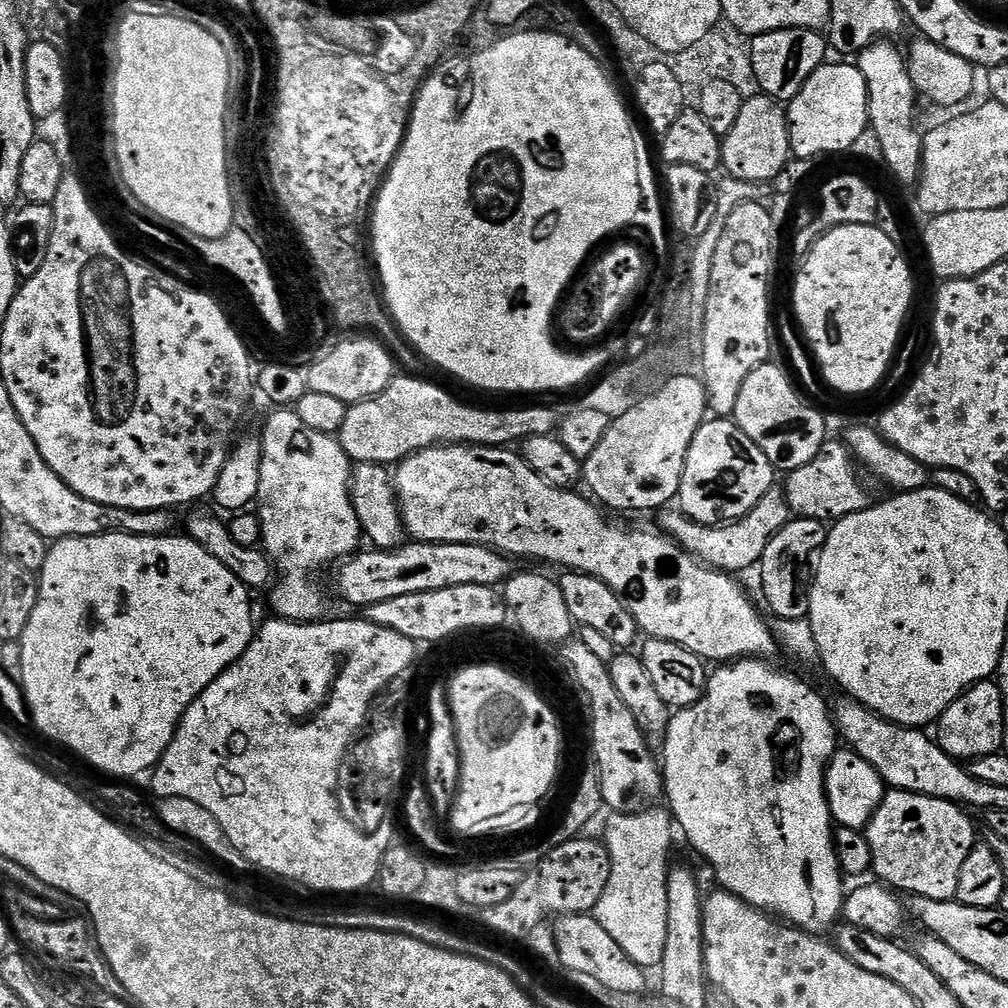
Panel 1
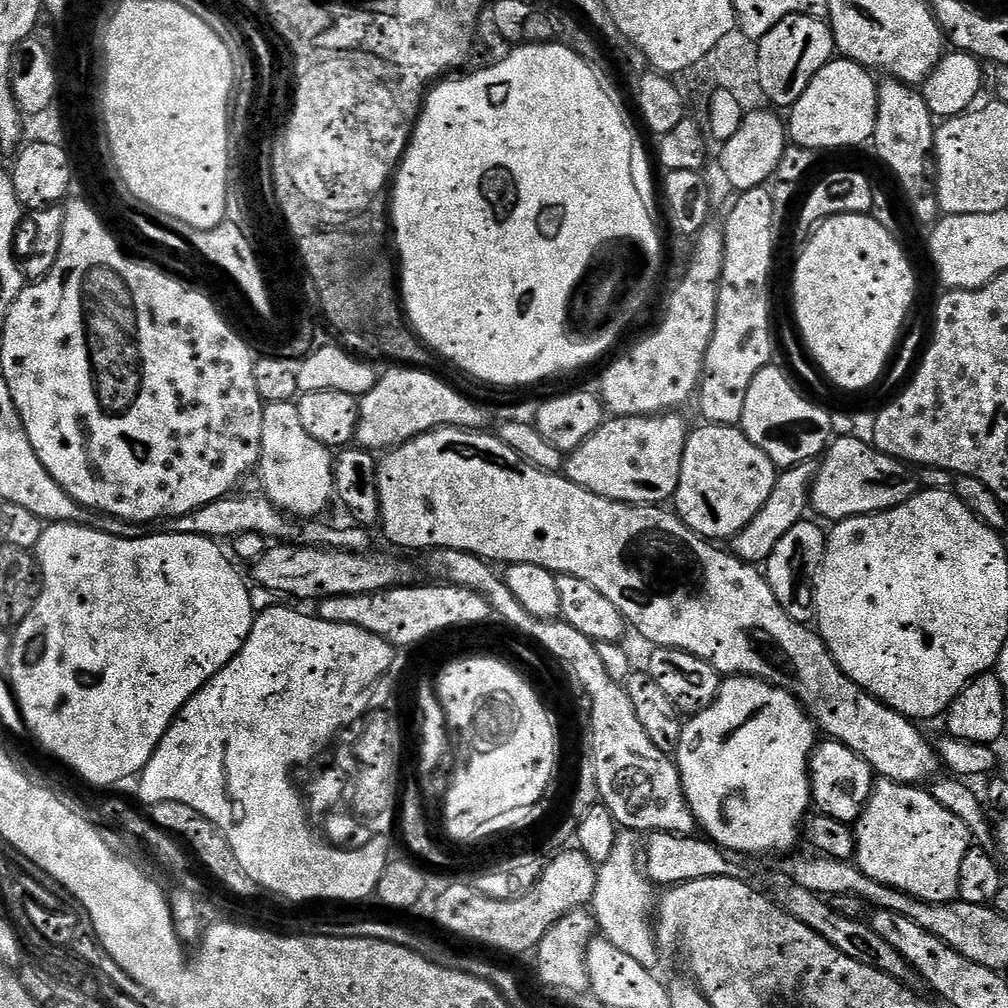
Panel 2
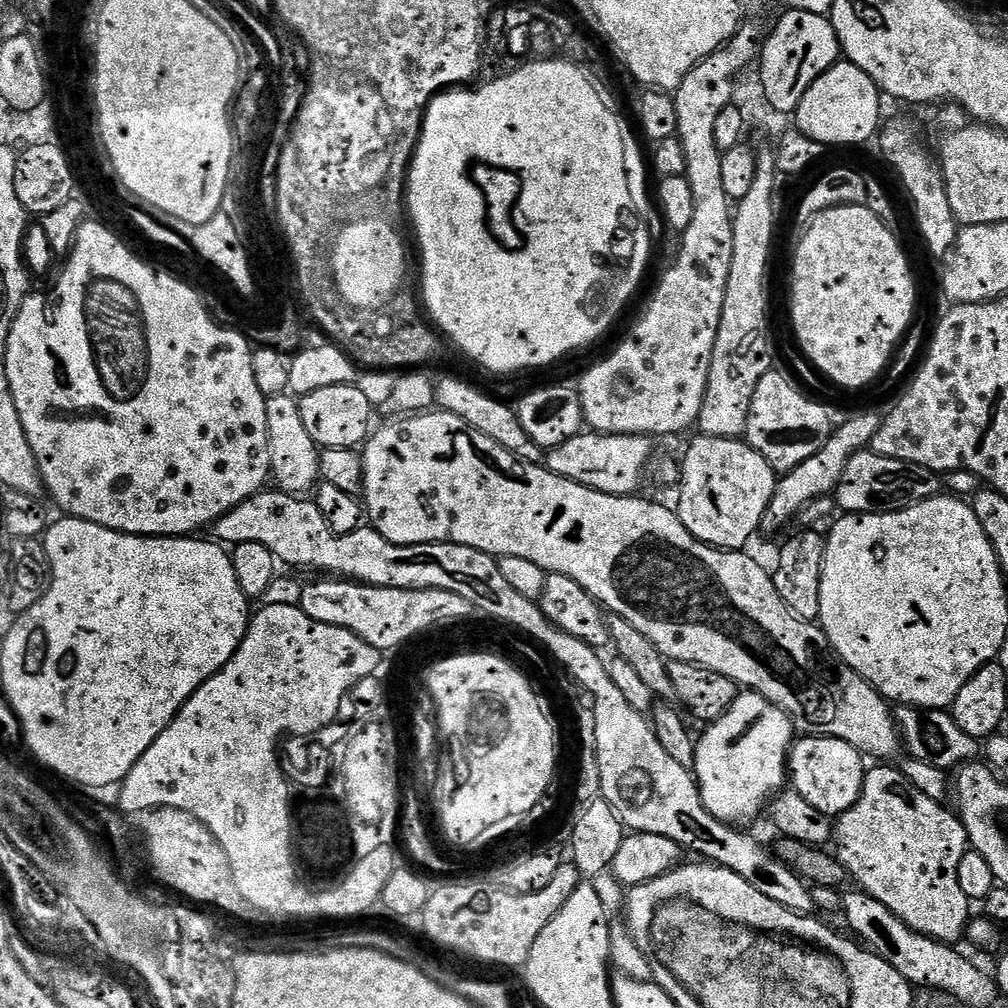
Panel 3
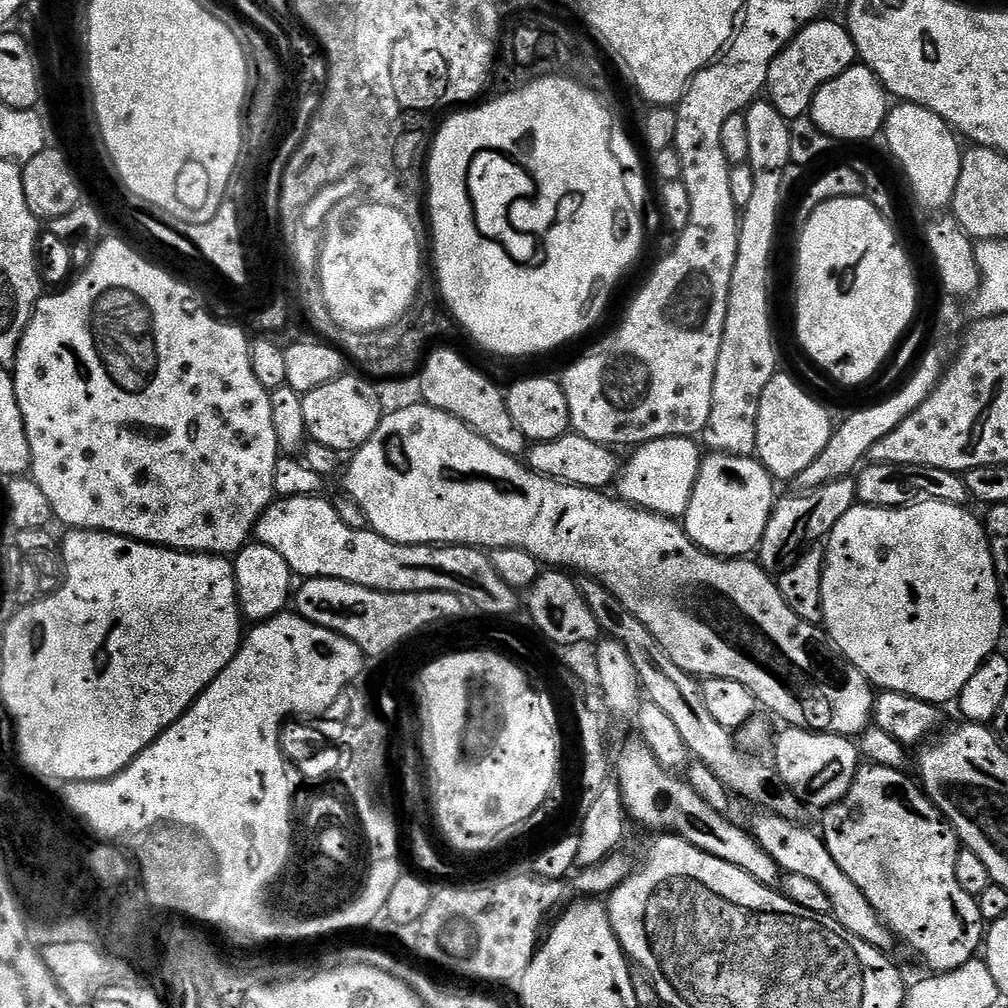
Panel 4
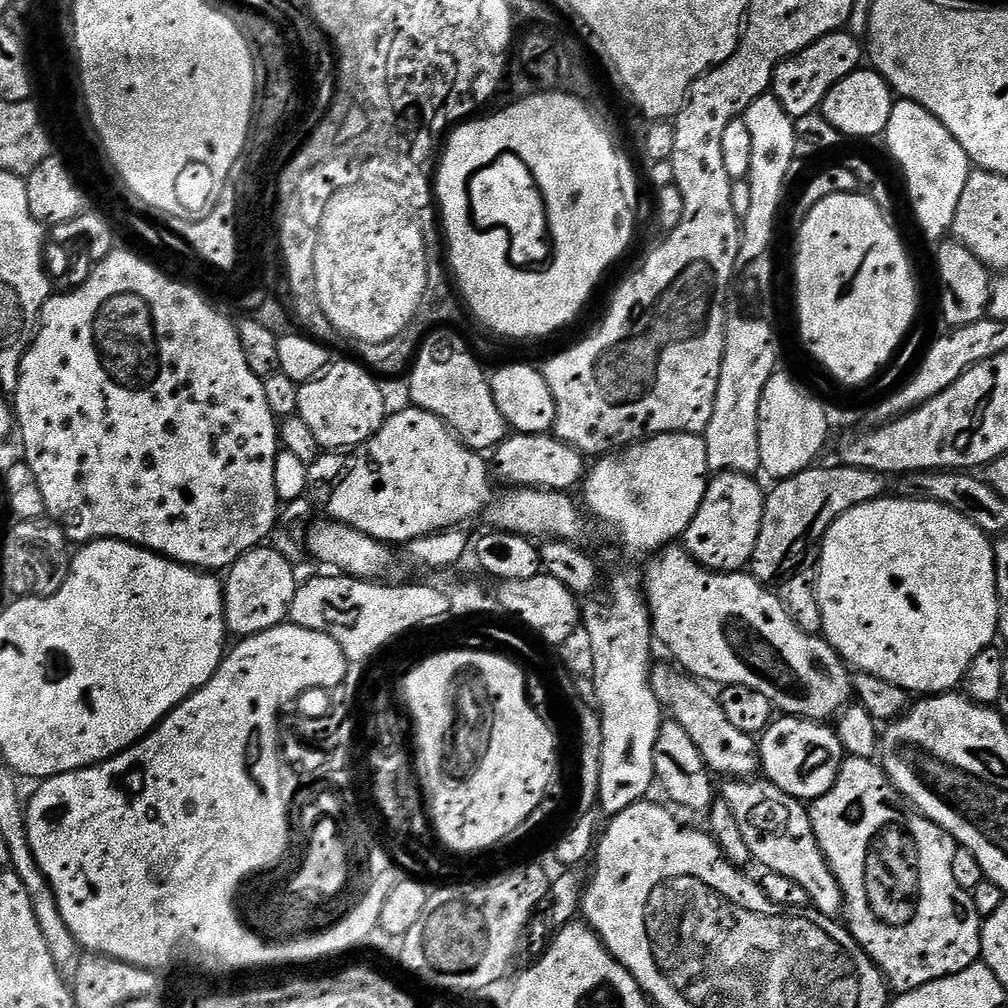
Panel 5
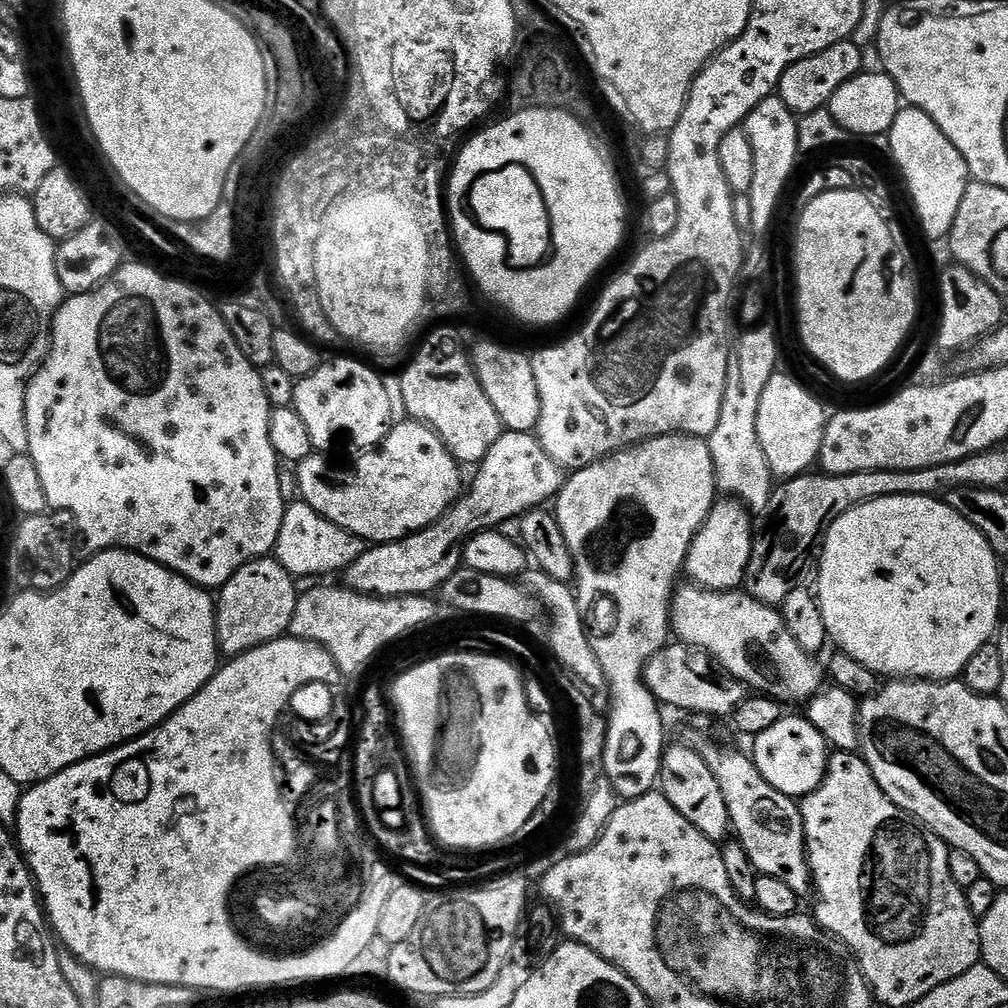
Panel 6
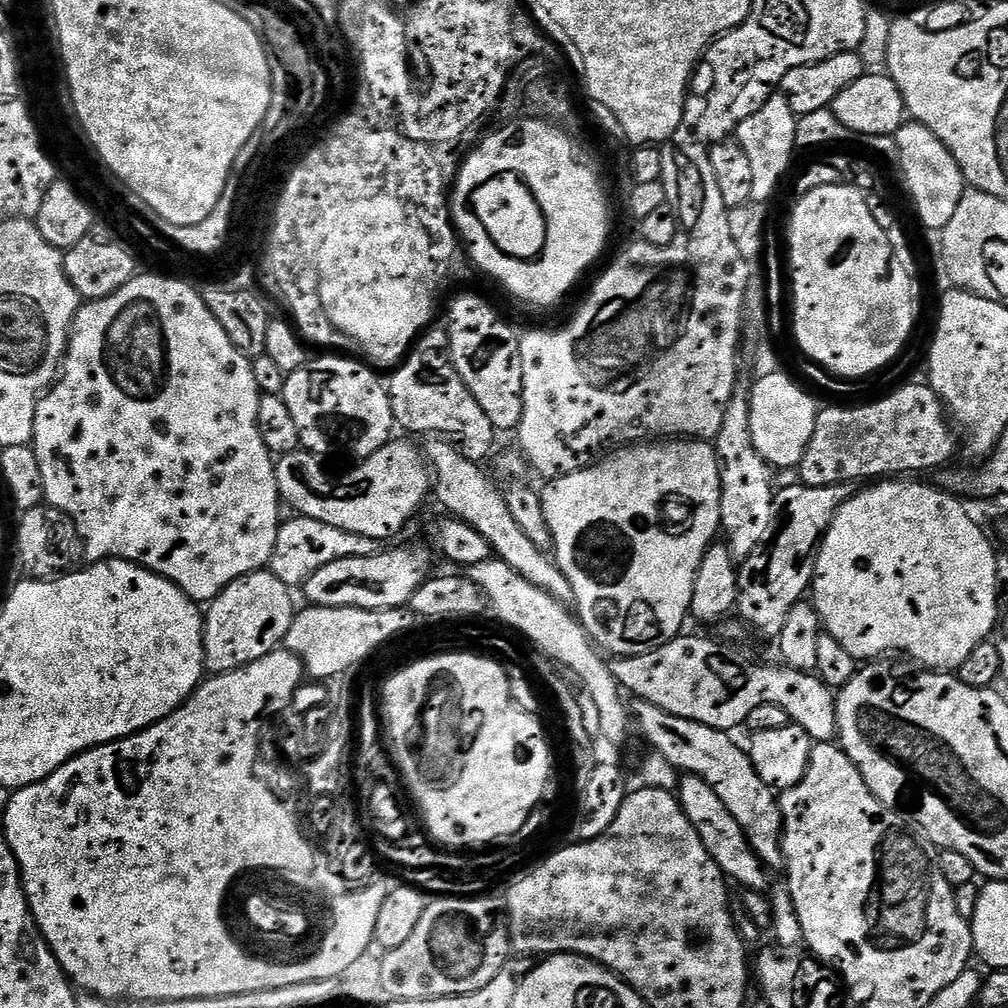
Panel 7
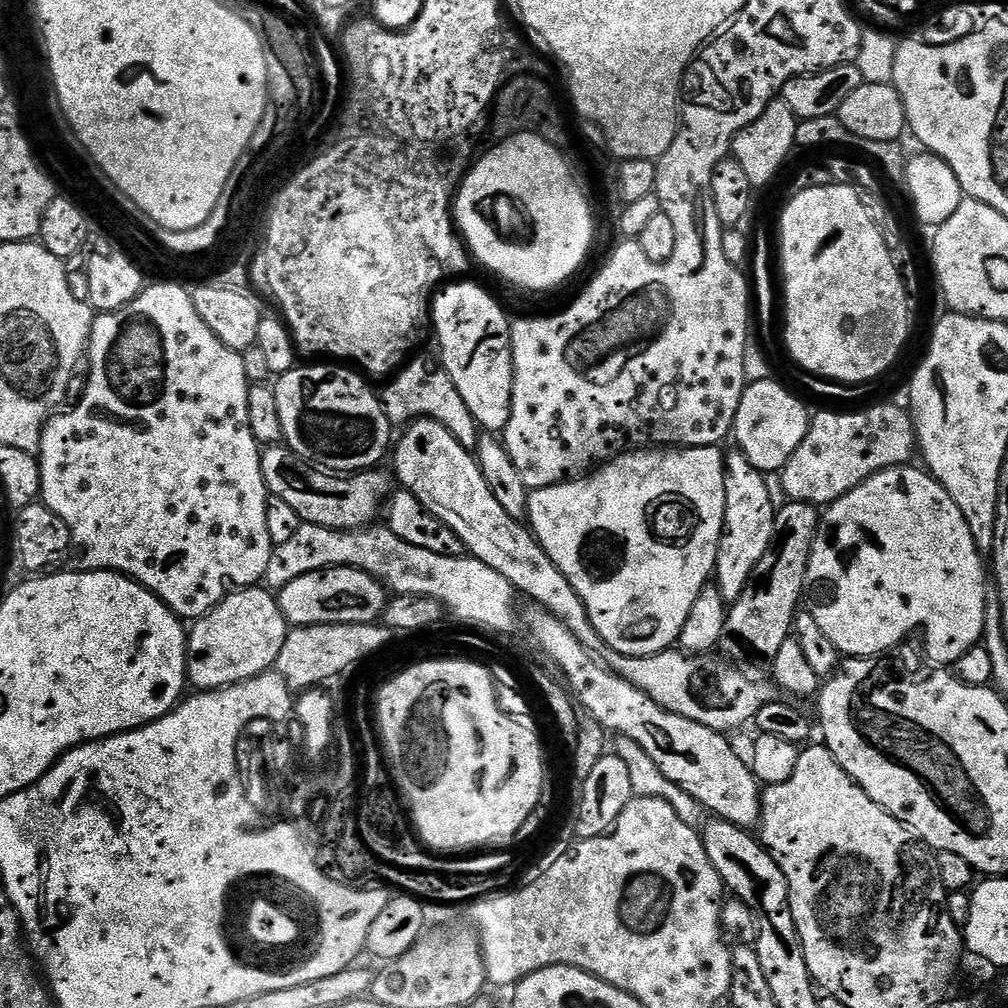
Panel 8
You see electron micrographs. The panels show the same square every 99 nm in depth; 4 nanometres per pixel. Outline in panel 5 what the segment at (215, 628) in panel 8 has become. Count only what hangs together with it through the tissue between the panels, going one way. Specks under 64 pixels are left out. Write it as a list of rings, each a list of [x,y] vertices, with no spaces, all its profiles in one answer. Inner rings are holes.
[[[261,546],[252,548],[246,554],[242,554],[232,567],[227,569],[228,580],[224,585],[224,627],[236,638],[253,636],[262,630],[270,630],[274,626],[285,623],[289,619],[288,611],[294,602],[294,594],[298,587],[293,561],[287,560],[274,546]]]

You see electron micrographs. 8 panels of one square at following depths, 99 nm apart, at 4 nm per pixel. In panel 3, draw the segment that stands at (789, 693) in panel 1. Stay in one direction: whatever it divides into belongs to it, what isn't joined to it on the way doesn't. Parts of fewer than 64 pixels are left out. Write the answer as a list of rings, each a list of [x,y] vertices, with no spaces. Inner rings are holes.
[[[744,690],[736,697],[736,701],[732,703],[726,710],[726,714],[722,714],[717,720],[711,721],[707,725],[708,728],[696,740],[696,767],[694,775],[696,777],[696,785],[700,788],[700,801],[706,806],[706,810],[710,810],[710,814],[714,814],[714,818],[718,818],[723,824],[730,824],[733,826],[739,825],[739,820],[756,820],[760,816],[760,811],[769,807],[770,801],[777,791],[785,787],[786,781],[789,779],[788,774],[788,754],[792,751],[794,743],[794,725],[792,720],[782,709],[774,706],[774,702],[770,702],[762,694],[753,692],[751,690]]]

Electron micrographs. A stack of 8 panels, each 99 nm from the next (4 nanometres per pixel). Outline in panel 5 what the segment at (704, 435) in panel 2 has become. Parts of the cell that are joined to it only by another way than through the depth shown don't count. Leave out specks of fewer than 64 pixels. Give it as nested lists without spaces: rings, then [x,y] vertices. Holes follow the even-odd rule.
[[[717,472],[709,479],[702,506],[698,506],[698,514],[694,514],[682,537],[684,551],[689,552],[700,563],[700,567],[707,568],[710,572],[739,572],[751,565],[766,499],[765,489],[760,489],[754,481],[752,476],[744,476],[740,472]]]

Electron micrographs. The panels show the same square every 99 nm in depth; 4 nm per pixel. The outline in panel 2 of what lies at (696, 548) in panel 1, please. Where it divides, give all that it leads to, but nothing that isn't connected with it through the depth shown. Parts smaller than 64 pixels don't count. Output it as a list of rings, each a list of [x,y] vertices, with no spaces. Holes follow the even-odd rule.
[[[809,462],[785,468],[776,477],[776,485],[762,510],[731,541],[730,548],[739,560],[753,566],[763,565],[770,558],[774,546],[778,544],[796,524],[800,523],[810,508],[812,499],[812,479],[816,476],[817,465]]]

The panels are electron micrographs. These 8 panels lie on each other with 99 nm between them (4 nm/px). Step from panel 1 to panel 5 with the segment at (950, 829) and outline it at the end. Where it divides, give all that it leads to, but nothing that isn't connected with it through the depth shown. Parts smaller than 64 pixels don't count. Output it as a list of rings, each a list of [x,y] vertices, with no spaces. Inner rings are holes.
[[[848,756],[840,768],[834,786],[830,790],[826,790],[826,794],[822,794],[818,799],[811,801],[808,817],[812,823],[818,846],[822,850],[834,878],[840,883],[840,891],[844,893],[844,912],[846,917],[848,916],[846,927],[854,939],[860,943],[860,949],[876,963],[876,967],[880,969],[893,993],[909,992],[918,986],[926,986],[926,982],[934,982],[938,978],[958,974],[981,959],[980,929],[982,917],[974,906],[972,893],[962,890],[962,886],[958,886],[958,882],[954,878],[954,854],[958,847],[955,838],[946,830],[942,830],[942,826],[938,826],[933,820],[927,820],[924,815],[916,811],[901,796],[898,789],[892,785],[883,767],[875,759],[867,760],[857,756]]]

